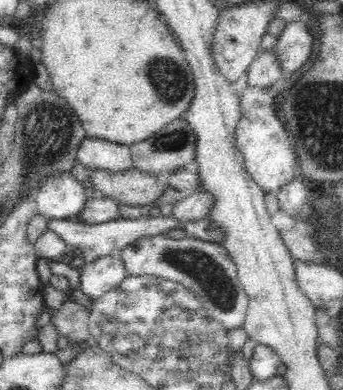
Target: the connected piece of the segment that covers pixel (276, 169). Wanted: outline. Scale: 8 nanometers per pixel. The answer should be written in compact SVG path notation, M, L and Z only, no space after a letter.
M247 86L240 95L241 118L237 123L236 145L241 151L245 169L265 194L278 193L284 185L301 178L297 170L296 155L291 149L285 125L274 112L274 97L284 95L279 88L258 88Z

